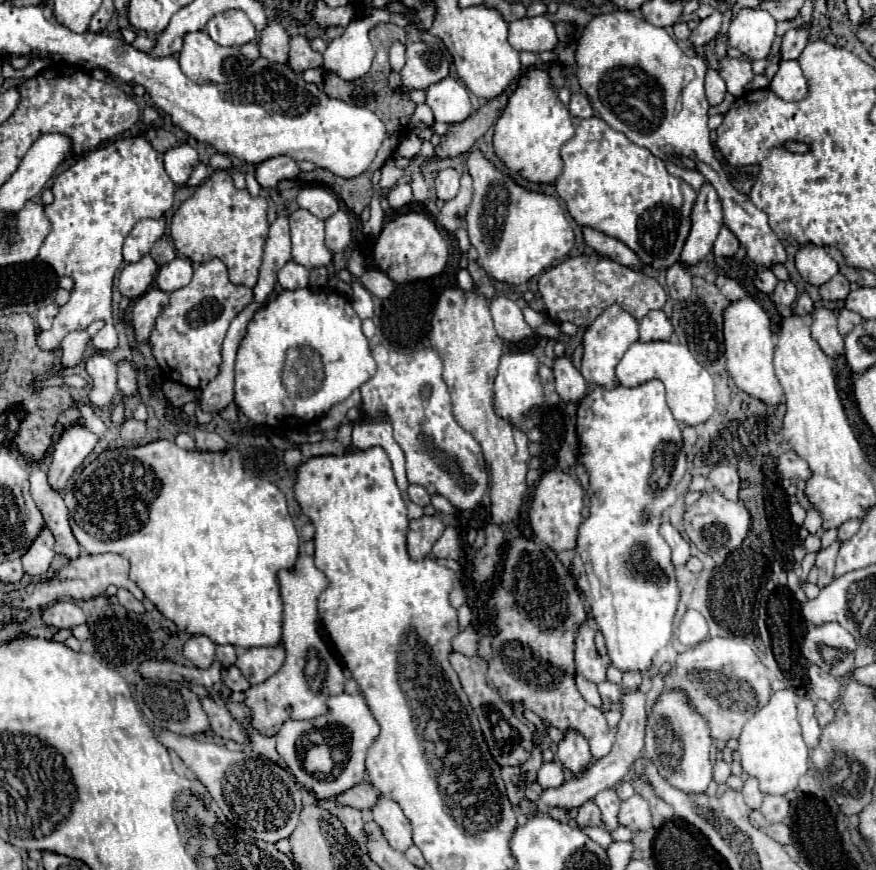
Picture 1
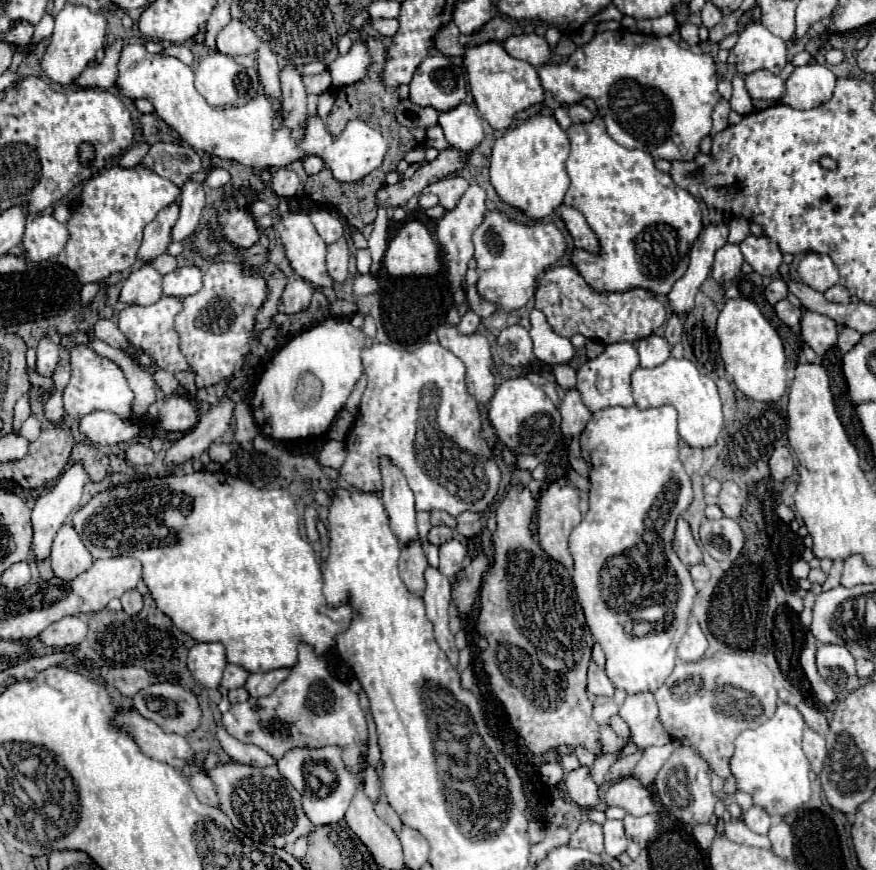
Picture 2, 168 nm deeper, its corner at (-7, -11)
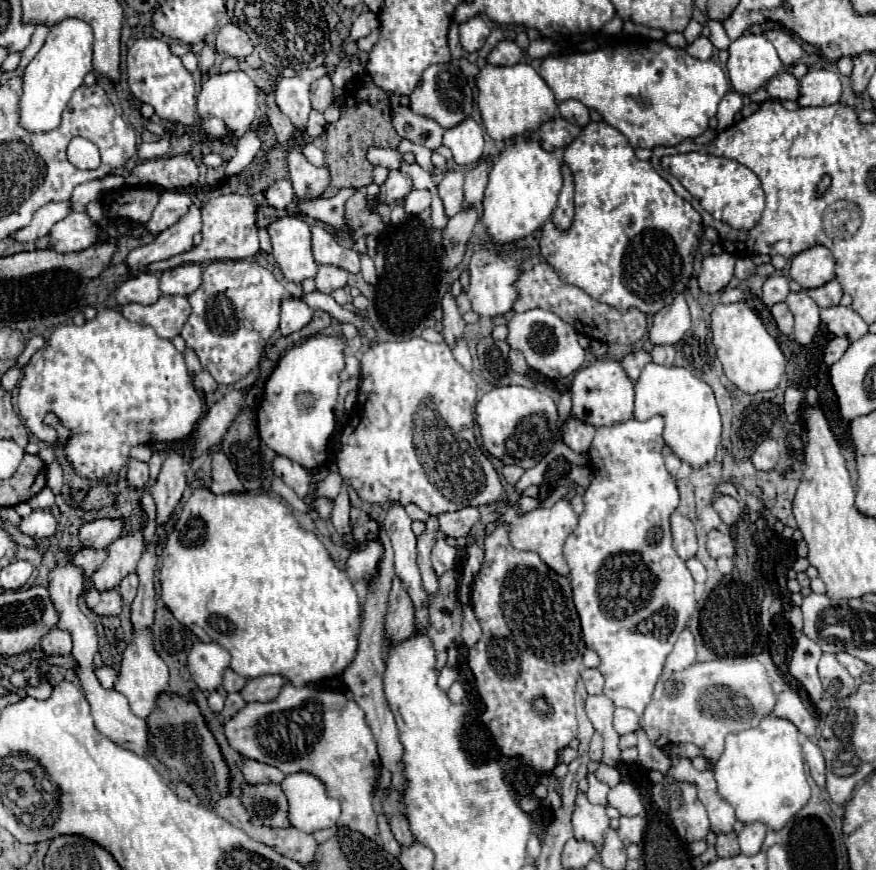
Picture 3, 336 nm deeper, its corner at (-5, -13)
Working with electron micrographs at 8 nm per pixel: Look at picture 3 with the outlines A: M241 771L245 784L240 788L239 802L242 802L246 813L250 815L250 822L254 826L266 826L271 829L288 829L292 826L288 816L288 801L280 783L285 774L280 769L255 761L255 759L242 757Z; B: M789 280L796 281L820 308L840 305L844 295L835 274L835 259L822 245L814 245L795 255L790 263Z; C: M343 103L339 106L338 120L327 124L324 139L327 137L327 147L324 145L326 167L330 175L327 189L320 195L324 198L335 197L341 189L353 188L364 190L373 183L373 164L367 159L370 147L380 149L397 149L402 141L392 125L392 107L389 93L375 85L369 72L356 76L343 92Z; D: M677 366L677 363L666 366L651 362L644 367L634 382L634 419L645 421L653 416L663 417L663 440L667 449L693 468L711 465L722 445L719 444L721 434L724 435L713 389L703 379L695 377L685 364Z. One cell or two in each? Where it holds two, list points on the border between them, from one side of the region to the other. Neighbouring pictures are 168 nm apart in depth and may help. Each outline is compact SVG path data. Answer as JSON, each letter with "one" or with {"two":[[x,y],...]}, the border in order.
{"A":{"two":[[246,782],[271,781],[279,784]]},"B":{"two":[[835,279],[832,278],[821,286],[806,290]]},"C":"one","D":"one"}

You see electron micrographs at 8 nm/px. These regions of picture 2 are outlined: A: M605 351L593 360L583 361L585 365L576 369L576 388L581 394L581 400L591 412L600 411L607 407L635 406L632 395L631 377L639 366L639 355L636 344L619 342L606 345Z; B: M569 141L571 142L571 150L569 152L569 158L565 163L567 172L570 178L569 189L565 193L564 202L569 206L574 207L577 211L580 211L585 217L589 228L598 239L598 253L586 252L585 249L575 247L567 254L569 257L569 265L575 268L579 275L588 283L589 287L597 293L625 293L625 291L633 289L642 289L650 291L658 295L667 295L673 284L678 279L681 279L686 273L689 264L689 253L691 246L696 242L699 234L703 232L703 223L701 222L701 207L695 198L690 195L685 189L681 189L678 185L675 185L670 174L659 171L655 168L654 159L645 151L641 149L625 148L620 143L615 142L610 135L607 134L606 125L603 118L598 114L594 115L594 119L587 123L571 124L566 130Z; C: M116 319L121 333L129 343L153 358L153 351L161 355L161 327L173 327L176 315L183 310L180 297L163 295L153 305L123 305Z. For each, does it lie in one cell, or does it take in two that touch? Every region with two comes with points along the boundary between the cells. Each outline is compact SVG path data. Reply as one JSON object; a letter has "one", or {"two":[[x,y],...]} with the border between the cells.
{"A":"one","B":"one","C":"one"}

